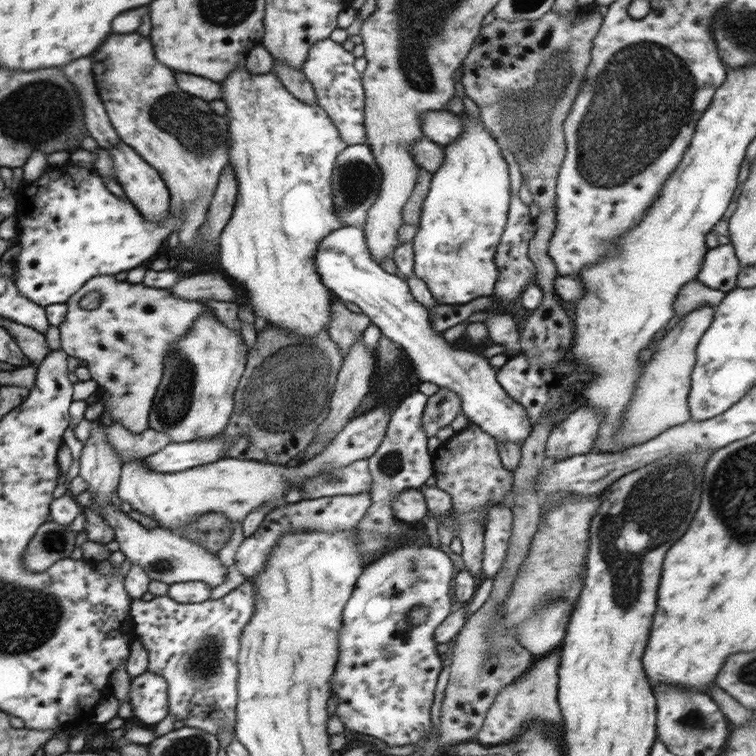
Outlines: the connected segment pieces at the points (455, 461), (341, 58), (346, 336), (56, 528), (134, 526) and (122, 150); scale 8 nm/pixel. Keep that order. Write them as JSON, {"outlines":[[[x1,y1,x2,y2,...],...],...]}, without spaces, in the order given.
{"outlines":[[[468,422,468,426,455,432,452,437,442,442,433,457,433,474,436,487,451,496,453,511,456,512,460,526,458,537,462,543,464,569,474,578,483,574,484,531,480,521,488,505,494,506,512,489,513,472,502,464,496,438,483,431,478,425]],[[330,37,314,43,308,51,301,71,309,80,317,97,317,104,326,110,332,123,338,127,341,140,349,146,364,144,365,126,365,91,363,78,354,67,356,57,334,42]],[[337,298,332,300,328,332,330,338,338,344,339,356,343,360,350,353,352,344,362,336,370,324,372,321,365,313,354,313,345,306,344,302]],[[48,521,37,529,36,536,29,542,24,553,24,566,27,572,37,574,45,572,53,567,54,562,63,562,70,558,76,546,76,536,78,532,70,530,69,525,58,524,56,521]],[[96,502,90,504,97,514,100,514,114,529,115,540,118,541,119,550,124,553,131,565,137,565,149,580,172,585,178,582,204,582,212,589,224,585,229,570,222,565,217,554,211,554,206,547,186,539,180,534,176,535,170,529,157,526,148,530,140,522,132,520,128,514,118,510,113,504,106,504,98,508]],[[124,142,109,150,114,161,114,176,123,188,128,200,139,211,139,214,149,222,166,221,169,218,170,192,162,180,160,172,150,163,142,159,136,151,130,149]]]}

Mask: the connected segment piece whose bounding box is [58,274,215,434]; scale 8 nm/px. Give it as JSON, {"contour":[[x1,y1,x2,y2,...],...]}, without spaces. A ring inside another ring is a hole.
{"contour":[[104,274,90,278,84,288,74,293,65,303,68,312,64,322,58,326,61,349,69,356,86,362,91,378,97,382,98,394,101,394,103,415,110,414,113,422,122,424,132,434,142,434,144,430,149,429,149,414,164,376,164,362,170,353,170,344,178,342,186,332,189,332,192,324,204,312,215,314,214,309,199,301,176,298,169,289,152,288,142,283,133,284,127,280,117,281,114,275],[92,290,102,292,102,304,96,310,82,310,78,302]]}

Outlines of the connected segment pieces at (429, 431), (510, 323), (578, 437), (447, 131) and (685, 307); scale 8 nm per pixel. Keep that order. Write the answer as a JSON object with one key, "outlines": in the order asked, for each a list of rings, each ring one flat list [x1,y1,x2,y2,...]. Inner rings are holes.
{"outlines":[[[439,388,436,394,429,397,422,415,422,426,428,438,436,436,444,426,456,418,462,412,462,400,454,390]],[[488,311,487,318,483,323,487,326,489,336,496,345,506,346,511,357,521,355,520,350,520,333,516,320,511,315,500,315,493,311]],[[586,404,568,414,554,428,546,441,548,461,563,461,571,456,592,452,594,439,602,423,602,414]],[[434,111,421,117,424,137,446,147,457,142,465,133,460,116,449,111]],[[697,278,693,279,683,286,680,293,677,294,676,300,674,300,674,306,672,307,674,307,675,320,682,319,702,304,708,304,708,306,715,308,724,300,726,293,706,286]]]}

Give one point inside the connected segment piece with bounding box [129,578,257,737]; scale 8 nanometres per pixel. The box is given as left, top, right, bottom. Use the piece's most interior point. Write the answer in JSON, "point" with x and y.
{"point":[194,646]}

